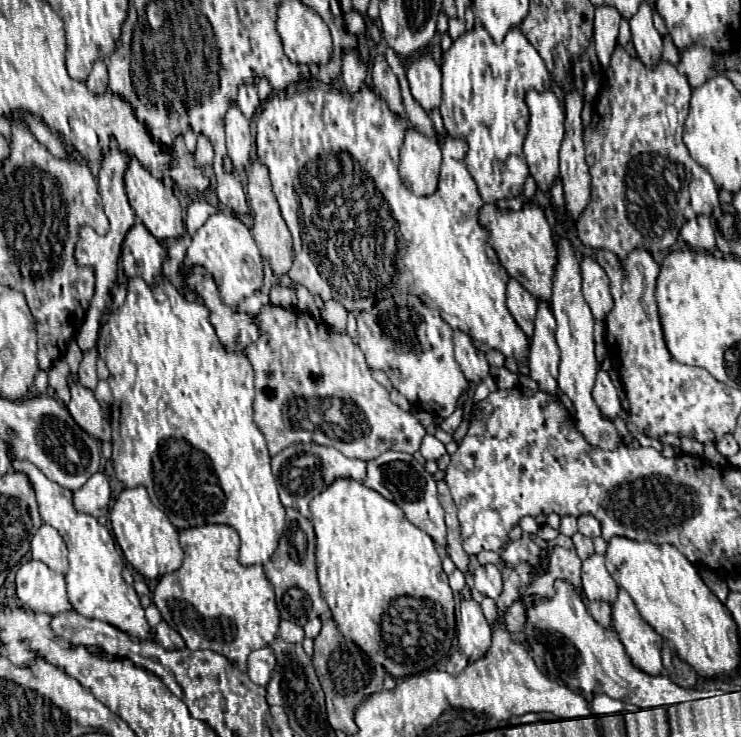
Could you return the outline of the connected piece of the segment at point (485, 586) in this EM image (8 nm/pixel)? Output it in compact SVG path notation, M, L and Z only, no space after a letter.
M496 564L478 566L474 572L474 588L480 592L480 596L486 598L498 598L502 594L502 574Z

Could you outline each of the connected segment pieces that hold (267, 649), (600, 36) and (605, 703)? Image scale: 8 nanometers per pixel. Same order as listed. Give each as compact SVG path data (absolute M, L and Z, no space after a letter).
M264 646L260 650L254 650L250 654L250 660L248 660L248 672L250 672L250 680L254 684L260 684L260 686L266 686L272 678L272 670L276 666L276 656L274 656L274 650L272 646Z
M598 6L596 8L596 20L594 20L594 44L600 58L602 68L610 62L610 54L616 46L618 26L620 26L620 12L614 6Z
M596 694L592 698L592 714L594 716L606 716L606 714L618 714L618 712L628 712L630 704L622 700L614 700L606 694Z

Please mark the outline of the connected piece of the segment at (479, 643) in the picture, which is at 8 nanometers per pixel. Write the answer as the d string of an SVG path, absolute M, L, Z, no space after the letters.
M464 598L460 602L458 642L470 662L482 658L490 648L490 624L482 614L480 604L472 598Z

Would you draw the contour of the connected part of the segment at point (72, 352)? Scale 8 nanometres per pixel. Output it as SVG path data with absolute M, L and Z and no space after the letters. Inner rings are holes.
M72 340L70 346L68 346L68 352L66 352L66 362L70 366L70 374L76 374L78 366L80 366L80 360L82 360L82 352L80 352L78 344Z

